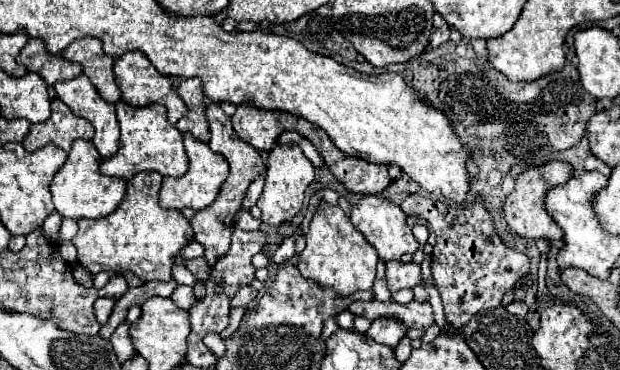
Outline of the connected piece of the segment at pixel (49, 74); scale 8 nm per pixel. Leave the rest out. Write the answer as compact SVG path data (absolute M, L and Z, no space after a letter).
M29 39L19 53L19 63L23 63L29 71L39 73L47 85L55 85L57 81L67 81L83 73L83 67L79 63L49 53L43 39Z

